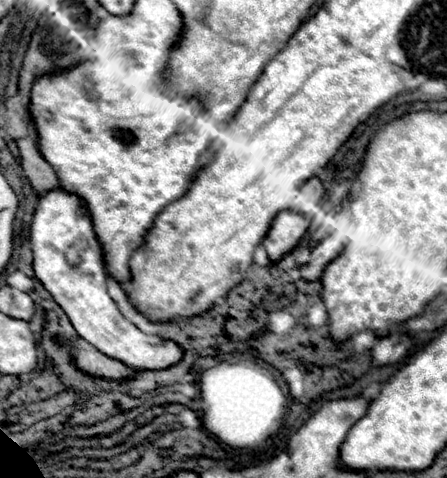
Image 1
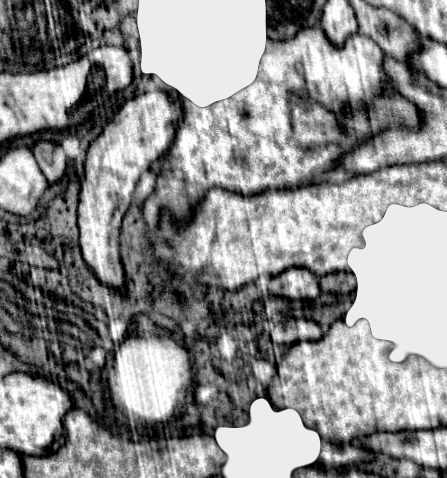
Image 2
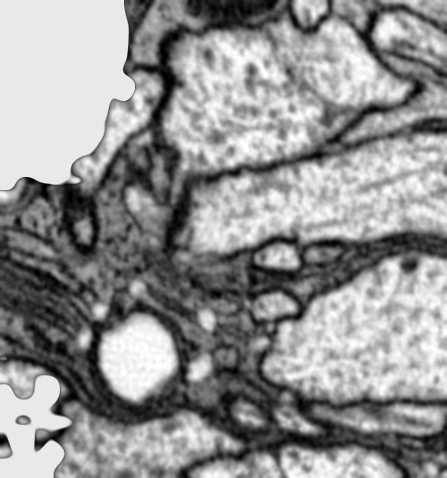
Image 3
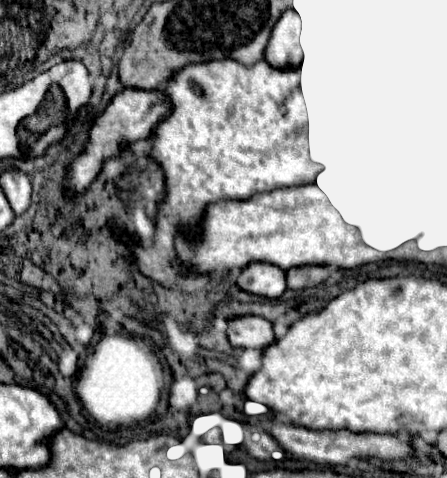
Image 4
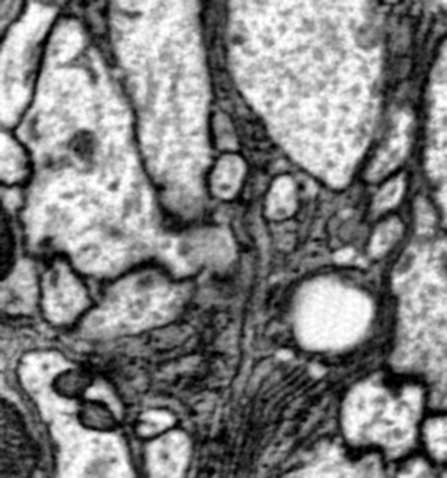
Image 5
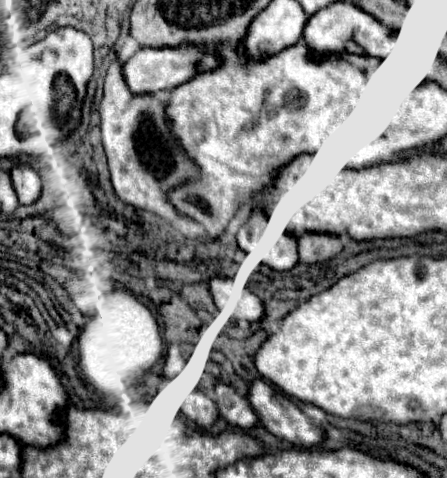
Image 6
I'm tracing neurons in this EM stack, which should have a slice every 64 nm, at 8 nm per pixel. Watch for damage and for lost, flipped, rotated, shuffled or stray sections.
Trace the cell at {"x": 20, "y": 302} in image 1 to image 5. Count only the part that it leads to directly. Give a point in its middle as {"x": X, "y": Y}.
{"x": 153, "y": 422}

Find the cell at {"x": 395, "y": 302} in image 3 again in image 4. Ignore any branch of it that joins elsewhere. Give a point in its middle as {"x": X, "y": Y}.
{"x": 405, "y": 355}

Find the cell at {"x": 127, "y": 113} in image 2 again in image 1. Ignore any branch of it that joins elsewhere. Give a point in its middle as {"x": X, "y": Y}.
{"x": 68, "y": 258}

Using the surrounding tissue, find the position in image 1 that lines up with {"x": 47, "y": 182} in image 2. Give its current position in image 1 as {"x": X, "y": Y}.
{"x": 33, "y": 325}

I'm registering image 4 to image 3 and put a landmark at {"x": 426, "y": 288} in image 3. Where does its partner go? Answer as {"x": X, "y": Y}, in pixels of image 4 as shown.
{"x": 406, "y": 318}

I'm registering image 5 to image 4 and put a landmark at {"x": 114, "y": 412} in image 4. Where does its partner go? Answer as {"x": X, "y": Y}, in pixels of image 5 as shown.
{"x": 369, "y": 327}

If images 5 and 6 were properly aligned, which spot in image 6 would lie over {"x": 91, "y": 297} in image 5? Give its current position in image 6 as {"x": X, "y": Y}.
{"x": 138, "y": 103}

